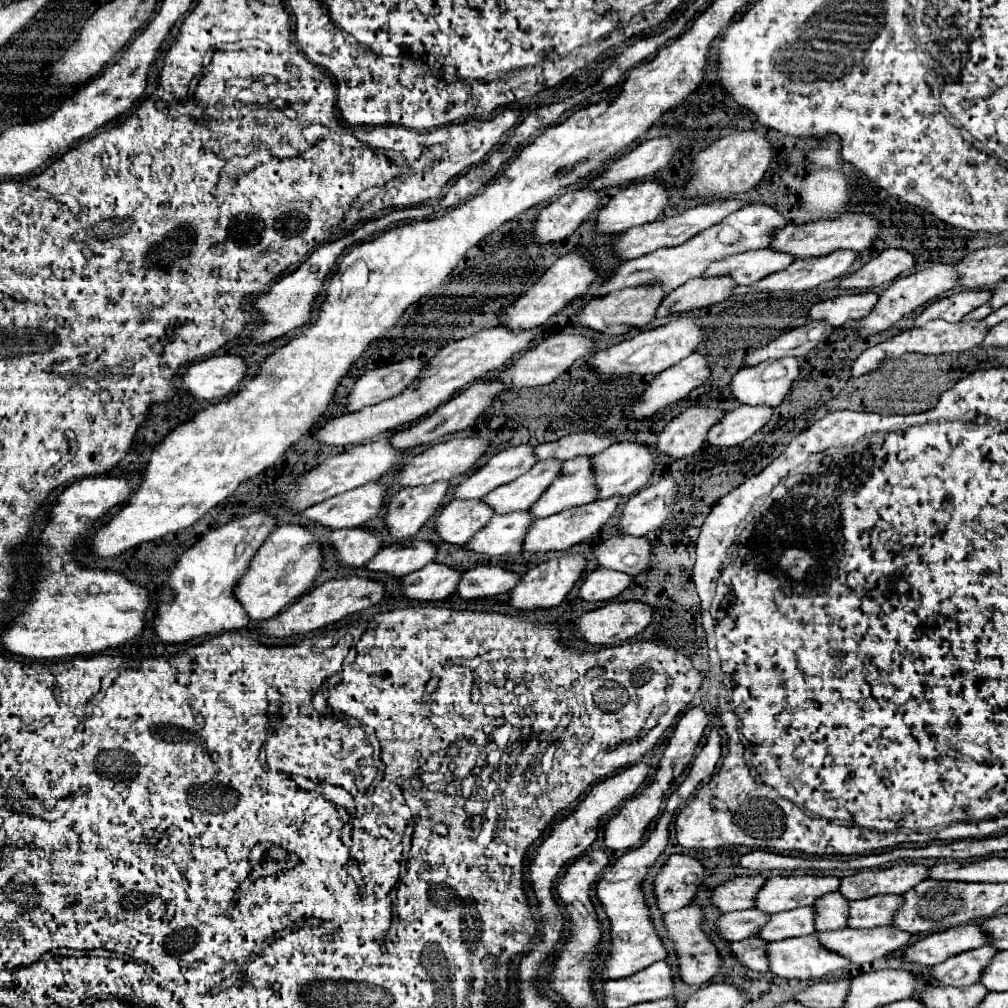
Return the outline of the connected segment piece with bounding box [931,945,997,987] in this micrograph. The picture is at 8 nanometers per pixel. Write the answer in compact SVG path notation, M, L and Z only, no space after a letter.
M983 945L971 951L963 951L955 957L949 957L947 961L931 967L931 977L941 985L953 985L953 987L965 987L979 981L987 961L997 951L991 945Z

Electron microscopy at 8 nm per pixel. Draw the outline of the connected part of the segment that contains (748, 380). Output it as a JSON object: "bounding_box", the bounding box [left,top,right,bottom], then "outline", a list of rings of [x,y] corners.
{"bounding_box":[731,357,799,407],"outline":[[[793,357],[759,363],[757,367],[741,369],[741,371],[737,371],[733,375],[733,379],[731,379],[731,397],[735,401],[739,401],[741,405],[769,405],[769,407],[777,407],[783,401],[783,397],[787,395],[787,391],[789,391],[791,383],[797,379],[797,375],[799,375],[799,363]]]}

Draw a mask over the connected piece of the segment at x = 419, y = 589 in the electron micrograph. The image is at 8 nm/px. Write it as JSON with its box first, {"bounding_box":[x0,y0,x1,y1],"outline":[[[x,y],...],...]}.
{"bounding_box":[401,563,461,601],"outline":[[[429,563],[423,569],[401,579],[401,593],[411,601],[441,601],[455,591],[461,573],[439,563]]]}

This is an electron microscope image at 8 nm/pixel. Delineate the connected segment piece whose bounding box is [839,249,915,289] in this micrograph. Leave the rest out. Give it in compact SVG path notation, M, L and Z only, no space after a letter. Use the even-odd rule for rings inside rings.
M887 249L881 255L873 257L867 265L863 265L859 271L851 273L849 277L843 277L839 281L841 289L871 289L879 287L887 281L893 281L907 273L915 265L915 259L911 253L903 249Z

